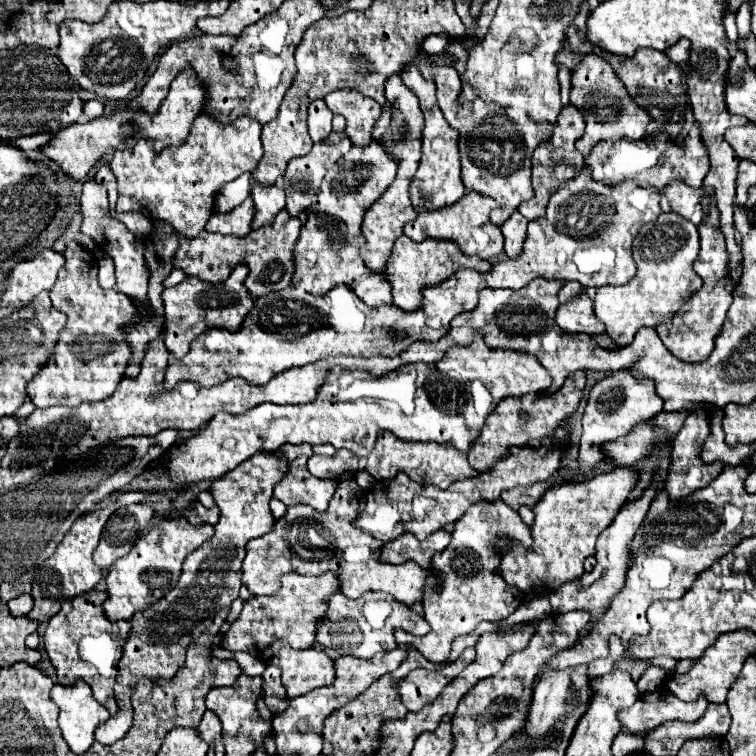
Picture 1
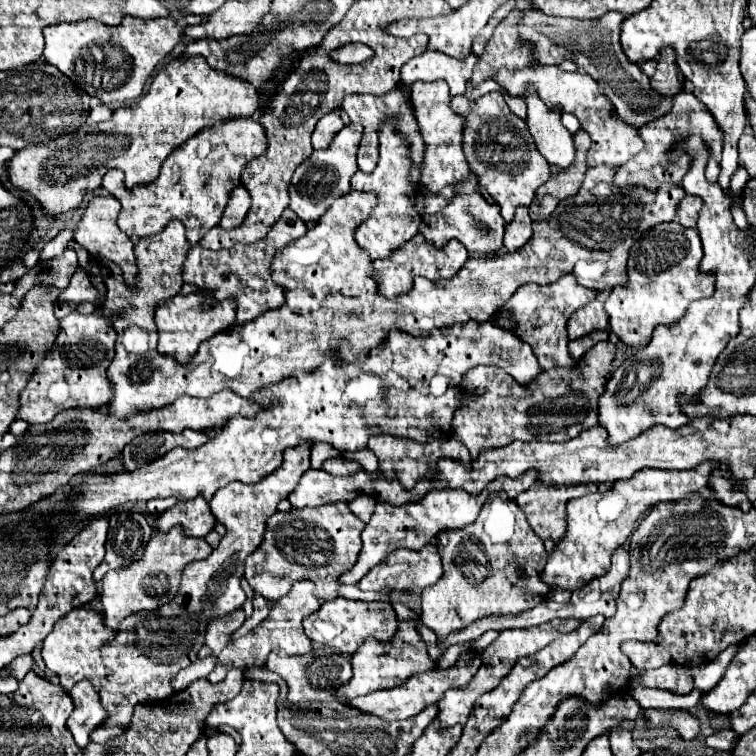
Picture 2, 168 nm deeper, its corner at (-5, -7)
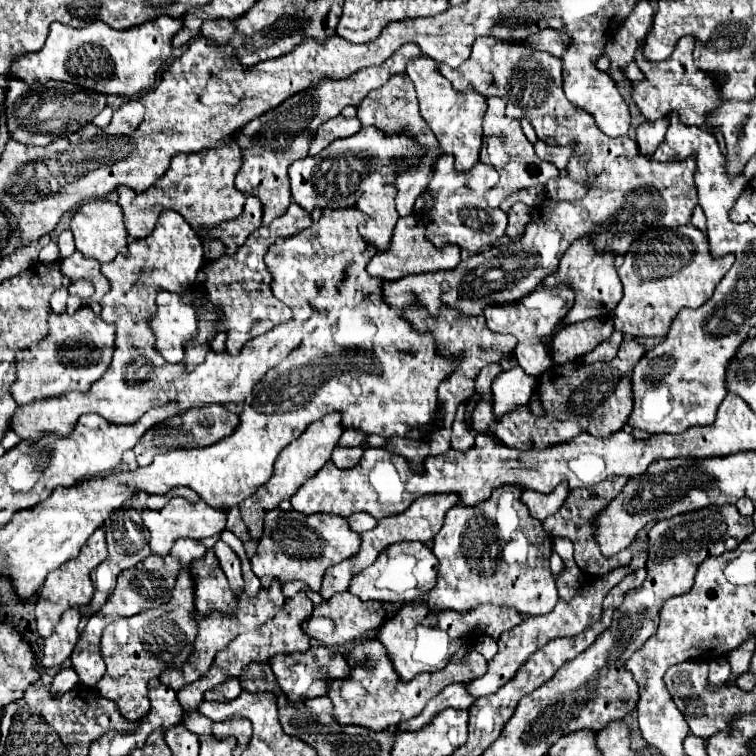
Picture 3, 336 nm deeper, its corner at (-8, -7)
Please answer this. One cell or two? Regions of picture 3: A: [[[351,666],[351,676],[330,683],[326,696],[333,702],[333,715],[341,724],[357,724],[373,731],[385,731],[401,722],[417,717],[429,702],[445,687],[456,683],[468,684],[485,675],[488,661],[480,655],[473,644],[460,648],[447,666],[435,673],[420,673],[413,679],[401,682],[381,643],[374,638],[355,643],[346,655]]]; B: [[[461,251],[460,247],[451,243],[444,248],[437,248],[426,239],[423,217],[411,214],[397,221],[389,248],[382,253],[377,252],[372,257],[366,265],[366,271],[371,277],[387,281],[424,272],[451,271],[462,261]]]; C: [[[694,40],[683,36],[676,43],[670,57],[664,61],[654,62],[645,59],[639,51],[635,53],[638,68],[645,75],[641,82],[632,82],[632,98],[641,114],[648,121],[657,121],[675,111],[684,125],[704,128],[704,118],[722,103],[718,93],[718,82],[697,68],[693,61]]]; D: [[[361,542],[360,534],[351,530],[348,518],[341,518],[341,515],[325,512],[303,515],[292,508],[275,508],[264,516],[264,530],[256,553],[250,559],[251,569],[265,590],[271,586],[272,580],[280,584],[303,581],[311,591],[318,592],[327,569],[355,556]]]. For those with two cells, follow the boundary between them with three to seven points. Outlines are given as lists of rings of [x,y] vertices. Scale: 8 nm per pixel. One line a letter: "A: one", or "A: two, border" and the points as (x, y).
A: one
B: one
C: one
D: one

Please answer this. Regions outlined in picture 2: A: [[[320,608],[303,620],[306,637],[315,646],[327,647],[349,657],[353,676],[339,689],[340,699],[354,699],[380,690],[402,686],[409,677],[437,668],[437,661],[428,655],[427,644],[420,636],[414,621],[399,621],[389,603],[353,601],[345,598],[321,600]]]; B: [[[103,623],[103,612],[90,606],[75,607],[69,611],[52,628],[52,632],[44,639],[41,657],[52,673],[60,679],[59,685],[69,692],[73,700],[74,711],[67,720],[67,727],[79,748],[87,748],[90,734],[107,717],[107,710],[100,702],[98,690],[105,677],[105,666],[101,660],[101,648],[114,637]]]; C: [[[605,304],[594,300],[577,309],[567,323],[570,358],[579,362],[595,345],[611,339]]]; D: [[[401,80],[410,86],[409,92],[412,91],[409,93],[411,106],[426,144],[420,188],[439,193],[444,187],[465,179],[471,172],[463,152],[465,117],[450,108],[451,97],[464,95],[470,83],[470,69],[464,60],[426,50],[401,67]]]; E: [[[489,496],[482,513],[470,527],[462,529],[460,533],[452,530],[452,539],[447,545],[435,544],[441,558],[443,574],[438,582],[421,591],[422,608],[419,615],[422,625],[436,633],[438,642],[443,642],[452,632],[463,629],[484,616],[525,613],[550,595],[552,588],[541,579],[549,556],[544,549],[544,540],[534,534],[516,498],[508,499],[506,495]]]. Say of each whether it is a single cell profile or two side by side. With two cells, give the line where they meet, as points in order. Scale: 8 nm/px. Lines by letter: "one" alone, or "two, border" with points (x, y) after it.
A: two, border (398, 620), (397, 627), (391, 638), (384, 641), (370, 635), (350, 657)
B: two, border (97, 690), (84, 678), (79, 680), (69, 692)
C: two, border (607, 331), (595, 331), (585, 337), (569, 341)
D: two, border (410, 86), (419, 79), (431, 81), (440, 77), (448, 87), (451, 96)
E: one

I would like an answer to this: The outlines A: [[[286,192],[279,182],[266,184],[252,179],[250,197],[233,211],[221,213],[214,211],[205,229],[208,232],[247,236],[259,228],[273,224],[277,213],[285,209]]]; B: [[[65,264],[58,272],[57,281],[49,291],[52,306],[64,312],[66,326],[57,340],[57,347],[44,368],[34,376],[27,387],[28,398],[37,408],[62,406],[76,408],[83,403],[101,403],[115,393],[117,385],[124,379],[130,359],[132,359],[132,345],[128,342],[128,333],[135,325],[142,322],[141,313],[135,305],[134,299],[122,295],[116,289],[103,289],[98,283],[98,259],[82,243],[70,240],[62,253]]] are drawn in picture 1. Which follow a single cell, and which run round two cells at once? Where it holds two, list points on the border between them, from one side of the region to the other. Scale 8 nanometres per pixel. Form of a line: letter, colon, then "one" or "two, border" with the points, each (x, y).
A: two, border (249, 198), (253, 204), (253, 214), (249, 221), (249, 227), (252, 230)
B: one

